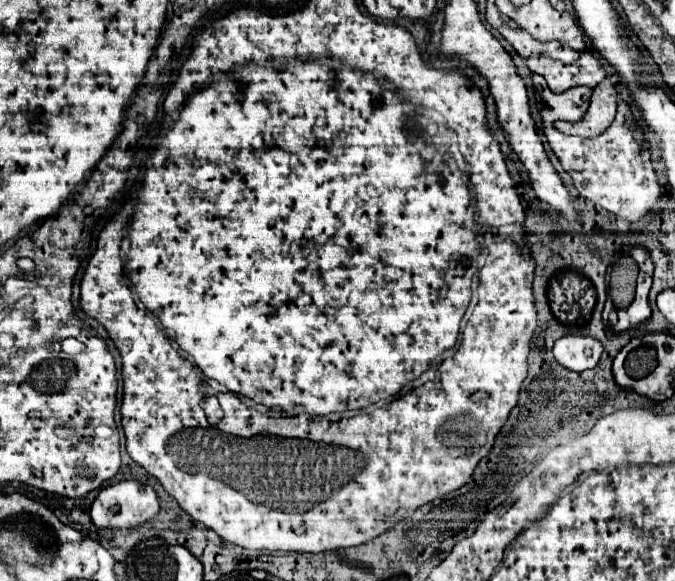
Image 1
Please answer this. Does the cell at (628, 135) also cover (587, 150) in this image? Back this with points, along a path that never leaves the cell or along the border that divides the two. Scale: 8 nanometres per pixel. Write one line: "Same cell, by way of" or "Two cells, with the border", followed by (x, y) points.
Same cell, by way of (616, 143)

